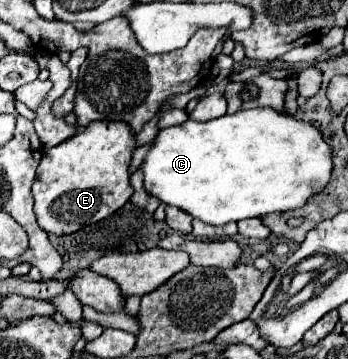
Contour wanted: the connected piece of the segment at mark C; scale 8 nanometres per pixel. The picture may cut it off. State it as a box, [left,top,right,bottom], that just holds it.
[141,108,331,226]

